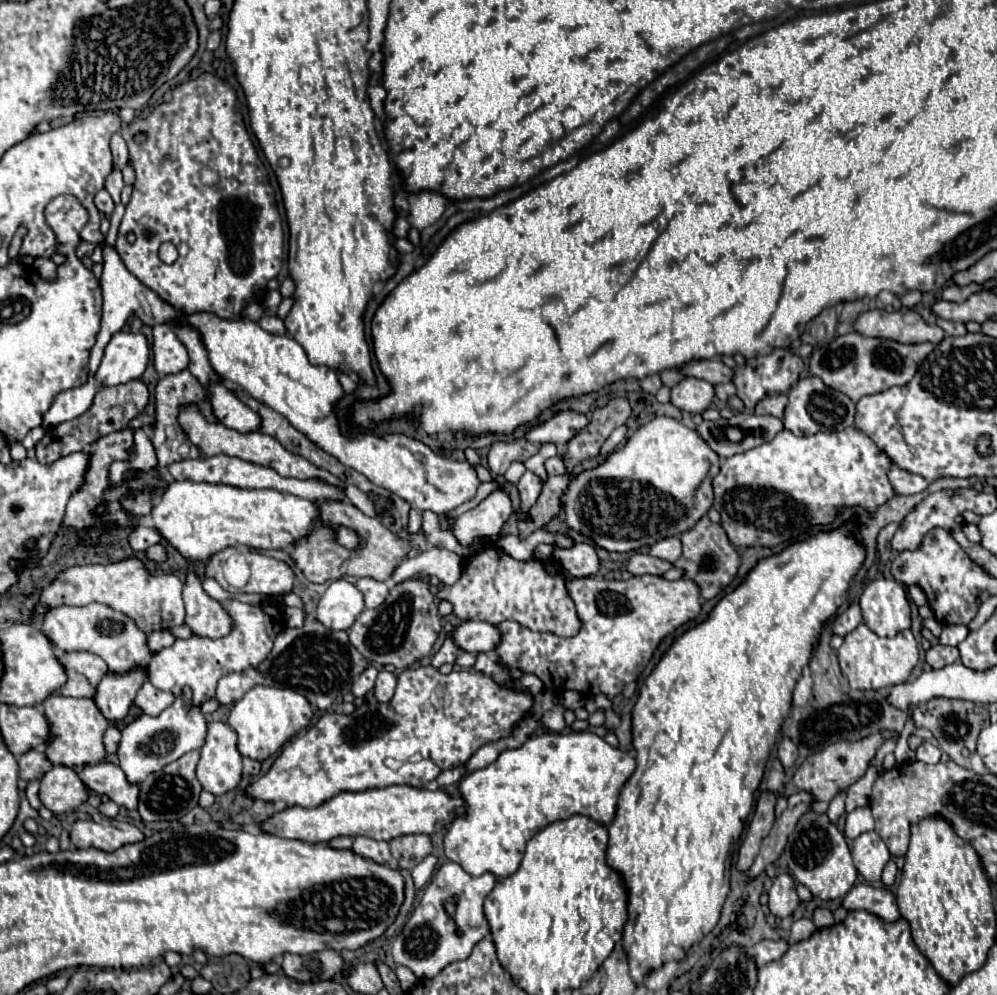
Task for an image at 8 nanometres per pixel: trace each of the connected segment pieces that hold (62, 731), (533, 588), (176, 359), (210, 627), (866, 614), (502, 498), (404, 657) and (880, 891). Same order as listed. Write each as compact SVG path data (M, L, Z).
M49 695L41 705L45 717L51 725L51 743L47 747L47 757L53 765L67 765L73 769L81 769L85 765L95 765L105 759L103 747L103 731L111 725L103 719L99 707L95 707L93 699L73 699L63 695Z
M491 545L463 559L459 581L453 585L441 585L437 597L449 601L453 605L453 615L461 621L477 619L493 625L499 625L501 621L517 621L531 631L549 631L559 637L573 637L581 627L563 573L551 575L541 559L517 561Z
M155 325L153 327L153 365L159 375L179 373L187 369L189 357L185 345L177 339L175 331L169 325Z
M195 571L187 573L183 587L183 601L187 609L185 623L201 637L225 637L233 629L233 621L219 601L209 597L201 585L201 577Z
M875 579L871 581L861 597L859 597L859 607L863 611L863 623L877 633L879 637L893 637L903 629L911 627L911 607L909 607L909 599L907 593L903 589L901 583L897 583L895 579Z
M495 489L475 509L457 517L453 533L461 541L461 545L469 545L475 537L497 535L511 513L513 501L509 493L503 489Z
M419 577L407 579L391 587L387 601L377 609L365 609L349 629L349 641L357 651L377 665L395 665L405 669L415 661L431 655L433 643L441 631L441 617L427 583L419 583Z
M869 883L855 885L843 899L845 909L865 909L883 921L897 921L899 909L895 895L887 887L873 887Z

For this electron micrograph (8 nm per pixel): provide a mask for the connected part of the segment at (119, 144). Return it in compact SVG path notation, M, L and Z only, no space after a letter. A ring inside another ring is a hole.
M119 133L111 137L111 153L113 153L113 169L123 169L127 165L127 145Z

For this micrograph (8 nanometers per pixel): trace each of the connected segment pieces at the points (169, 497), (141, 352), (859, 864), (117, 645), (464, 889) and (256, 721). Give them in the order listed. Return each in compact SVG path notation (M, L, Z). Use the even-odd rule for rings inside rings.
M173 481L161 495L161 499L151 509L155 529L165 537L183 557L191 561L207 561L221 549L245 545L249 549L291 549L295 541L311 535L315 521L319 519L319 507L315 501L281 493L275 489L241 489L223 483L193 483L193 481Z
M115 333L103 351L95 381L113 387L139 379L149 363L149 345L143 333Z
M865 831L851 841L851 855L857 871L867 881L879 881L885 863L891 859L891 853L883 839L875 831Z
M91 603L85 607L55 607L45 615L41 629L55 647L63 651L91 651L105 659L109 669L115 673L129 671L131 667L147 667L153 657L153 651L147 645L147 635L135 627L135 621L101 603Z
M447 861L439 867L437 877L431 879L423 891L421 901L415 905L409 921L399 937L393 941L393 961L415 973L417 979L431 979L455 961L463 961L471 955L473 947L489 935L489 923L483 915L483 899L495 887L491 873L471 877L459 867L459 863ZM403 937L403 939L401 939Z
M255 685L243 699L235 703L229 713L229 725L239 735L239 753L257 761L265 761L275 755L285 741L305 729L313 717L309 701L287 686Z

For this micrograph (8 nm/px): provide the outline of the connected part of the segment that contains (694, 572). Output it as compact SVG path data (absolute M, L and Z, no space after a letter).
M705 515L691 531L681 535L681 543L683 543L683 555L675 561L675 567L685 571L685 579L695 581L705 599L713 599L719 593L723 593L731 585L739 569L739 555L735 547L729 543L723 527L711 523L709 517Z

